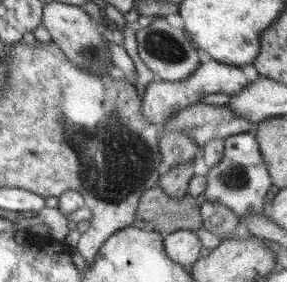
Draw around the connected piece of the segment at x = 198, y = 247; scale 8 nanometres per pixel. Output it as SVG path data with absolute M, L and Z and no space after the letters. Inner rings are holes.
M176 230L163 236L164 250L171 261L182 266L194 265L199 261L204 247L194 231Z

